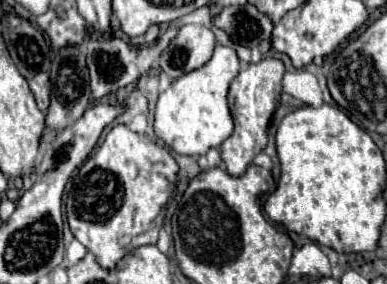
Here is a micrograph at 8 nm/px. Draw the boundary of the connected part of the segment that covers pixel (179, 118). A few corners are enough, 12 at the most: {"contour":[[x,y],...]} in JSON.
{"contour":[[218,45],[158,97],[156,135],[206,155],[234,131],[228,87],[240,61]]}

